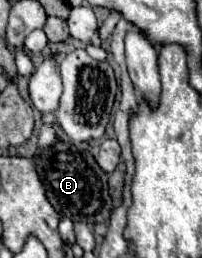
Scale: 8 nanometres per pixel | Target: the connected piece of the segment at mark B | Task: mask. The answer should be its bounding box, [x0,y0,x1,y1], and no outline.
[35,141,113,225]

